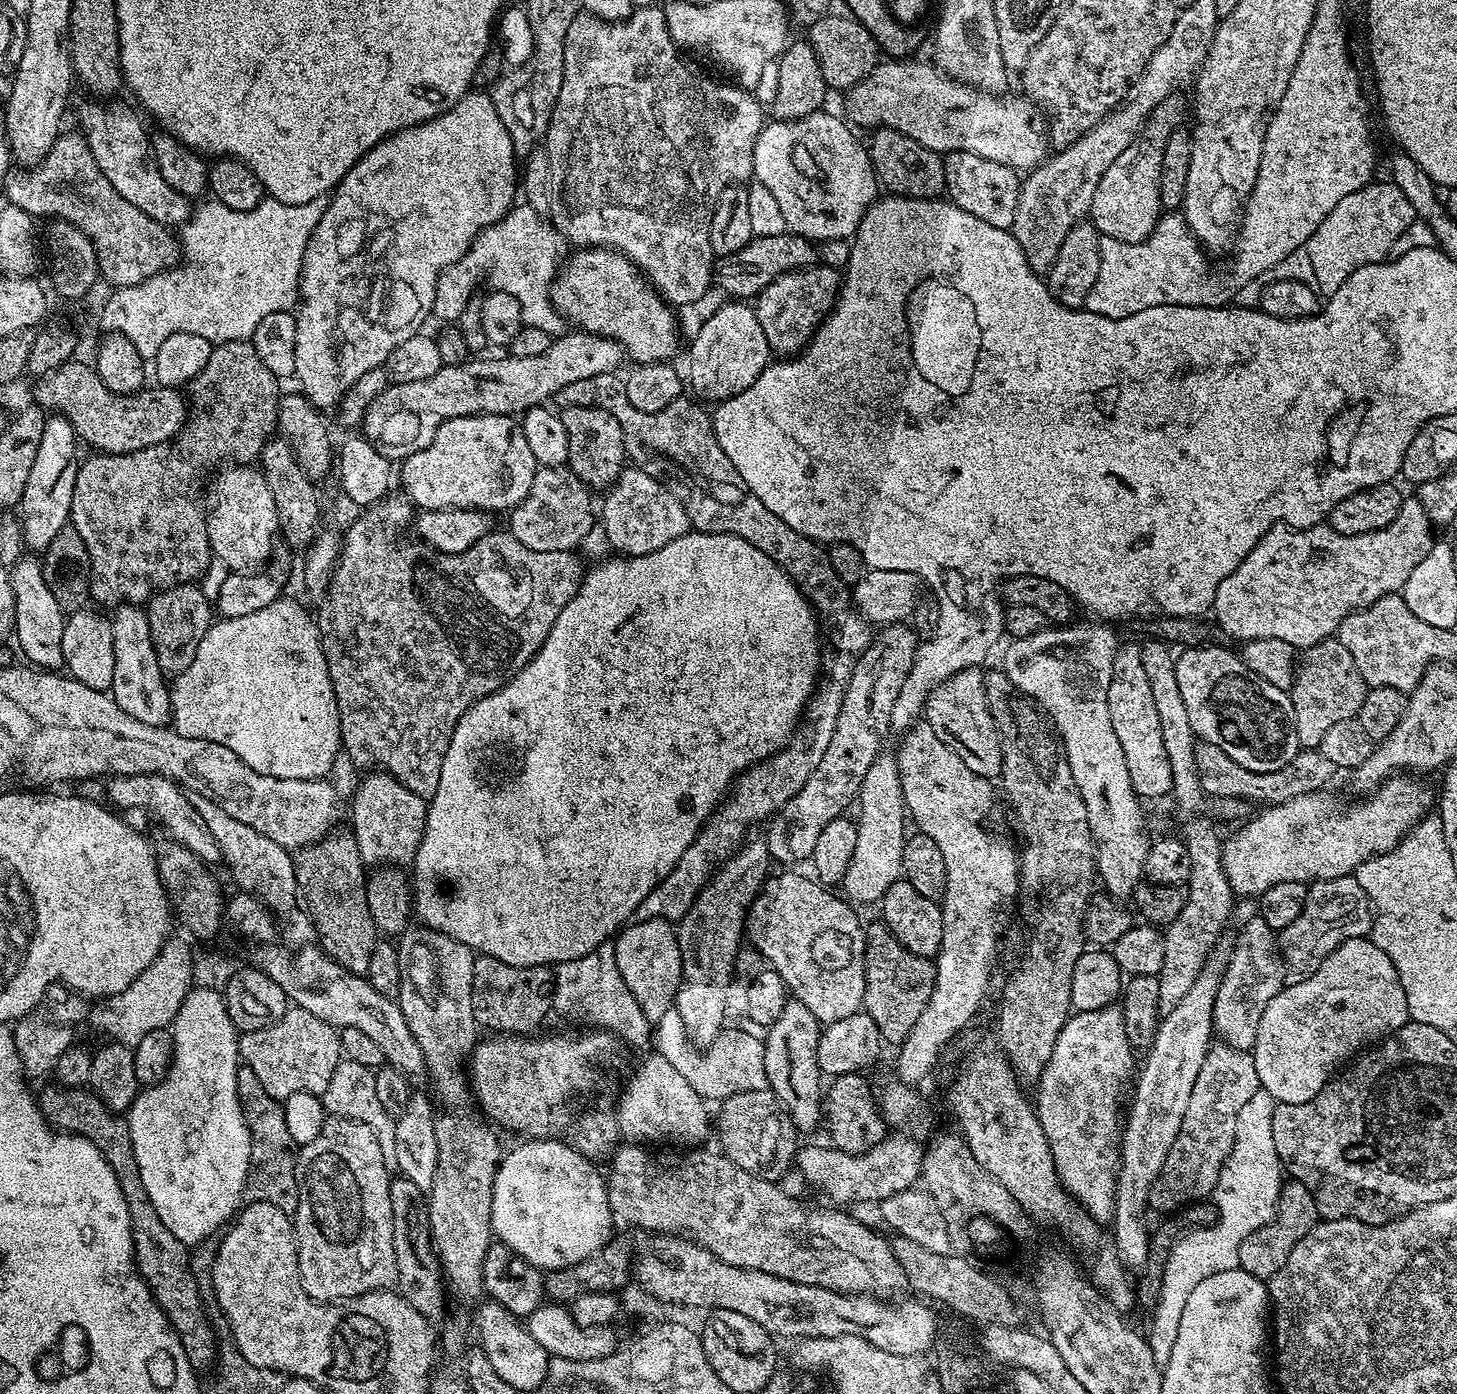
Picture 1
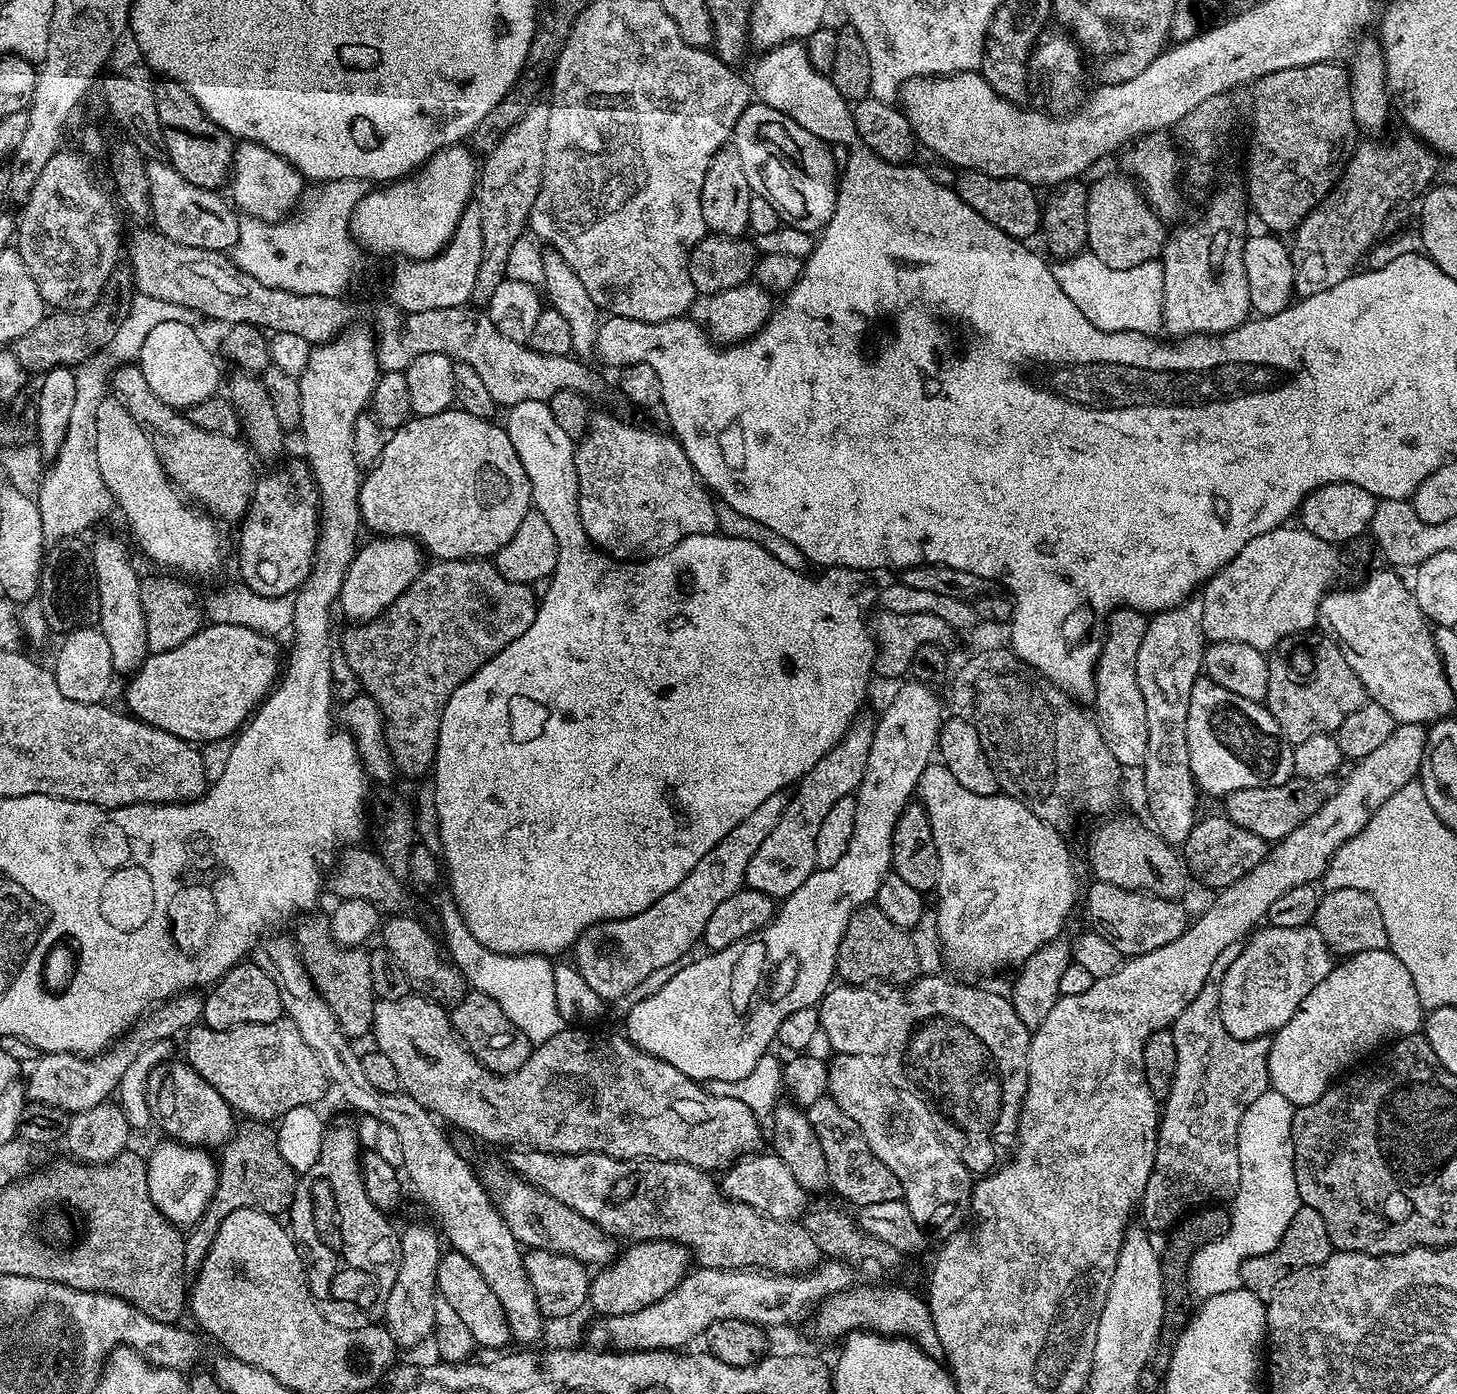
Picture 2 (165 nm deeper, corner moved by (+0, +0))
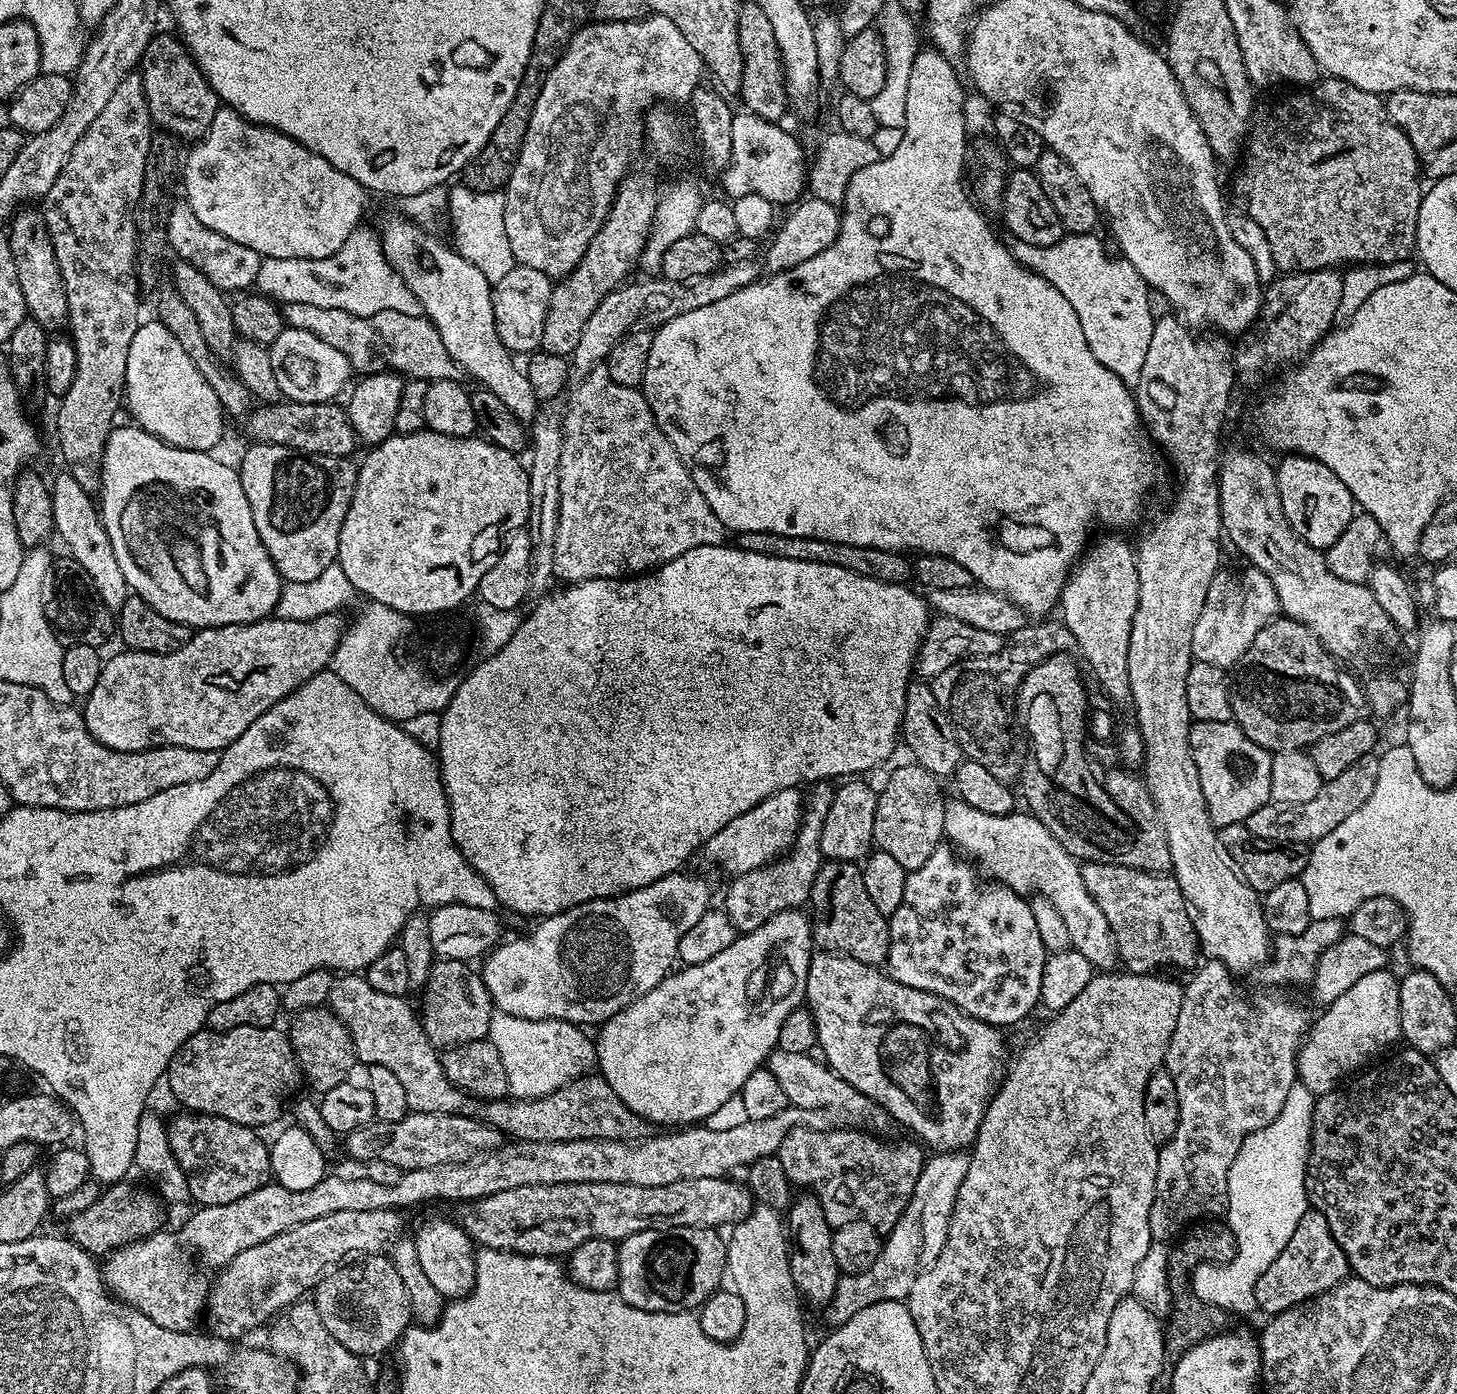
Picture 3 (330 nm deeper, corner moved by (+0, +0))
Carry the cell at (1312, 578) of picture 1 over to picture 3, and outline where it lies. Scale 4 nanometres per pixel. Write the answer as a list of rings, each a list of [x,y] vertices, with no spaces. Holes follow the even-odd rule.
[[[1243,566],[1244,568],[1232,568],[1221,570],[1214,574],[1214,582],[1210,582],[1210,590],[1206,590],[1206,606],[1202,606],[1202,614],[1198,614],[1198,622],[1194,622],[1194,642],[1192,643],[1192,658],[1193,661],[1201,660],[1207,664],[1213,664],[1215,668],[1222,668],[1225,670],[1231,669],[1232,663],[1243,661],[1246,650],[1250,650],[1250,646],[1254,642],[1254,638],[1261,635],[1269,627],[1270,621],[1280,612],[1280,598],[1276,593],[1274,582],[1270,580],[1262,570],[1251,566]]]

